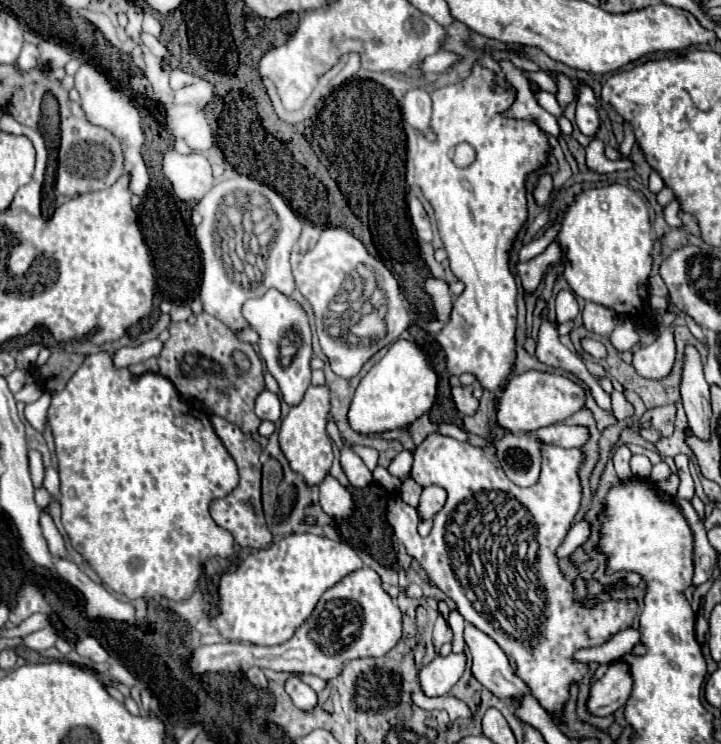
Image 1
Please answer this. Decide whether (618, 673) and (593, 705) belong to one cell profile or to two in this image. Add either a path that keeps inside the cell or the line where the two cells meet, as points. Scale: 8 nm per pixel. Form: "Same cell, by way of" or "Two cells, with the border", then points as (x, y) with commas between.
Same cell, by way of (606, 689)

